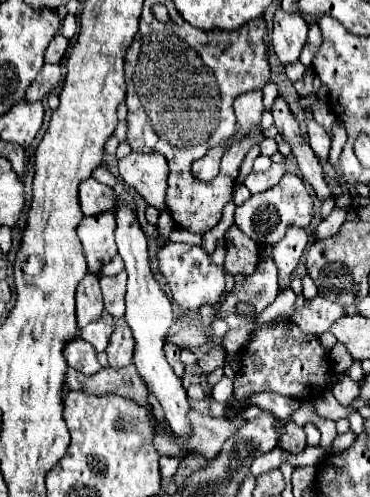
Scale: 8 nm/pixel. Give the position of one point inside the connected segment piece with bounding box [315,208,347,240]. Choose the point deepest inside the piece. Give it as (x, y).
(328, 227)

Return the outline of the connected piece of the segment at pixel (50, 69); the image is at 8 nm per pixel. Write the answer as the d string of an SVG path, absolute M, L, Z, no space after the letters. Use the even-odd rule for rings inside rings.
M45 64L39 72L39 76L35 78L35 82L29 86L25 100L27 102L41 102L49 92L53 92L57 88L61 80L61 66L59 64Z

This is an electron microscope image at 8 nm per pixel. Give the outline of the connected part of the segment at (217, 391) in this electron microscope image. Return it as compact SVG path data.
M223 376L213 388L213 398L219 402L227 402L231 400L231 394L233 394L233 382L227 376Z

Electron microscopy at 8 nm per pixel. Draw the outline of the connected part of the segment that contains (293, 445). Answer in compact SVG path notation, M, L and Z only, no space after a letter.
M277 422L277 432L279 432L279 440L287 452L297 454L297 452L305 450L305 446L307 446L305 444L305 432L295 422L289 422L285 428L281 428L281 422Z

